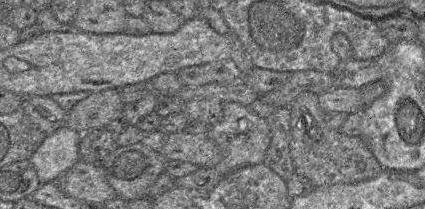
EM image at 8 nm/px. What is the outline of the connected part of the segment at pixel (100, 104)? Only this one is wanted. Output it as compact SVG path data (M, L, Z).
M118 89L91 92L67 112L63 125L81 134L96 128L106 128L122 115L124 107Z

